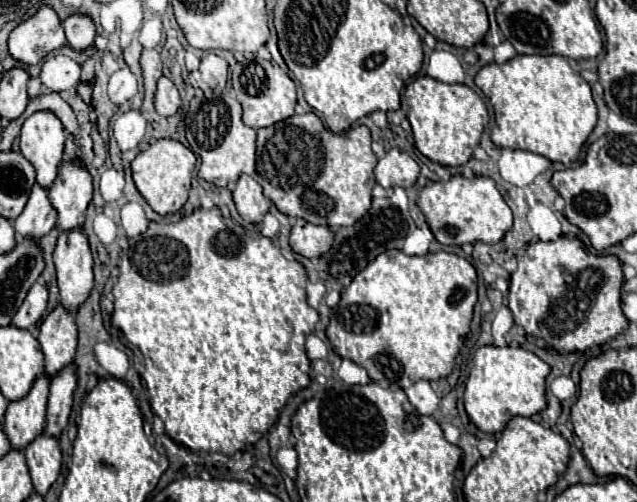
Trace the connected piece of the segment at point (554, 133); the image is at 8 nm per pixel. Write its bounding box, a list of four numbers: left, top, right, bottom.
[475,55,597,165]

